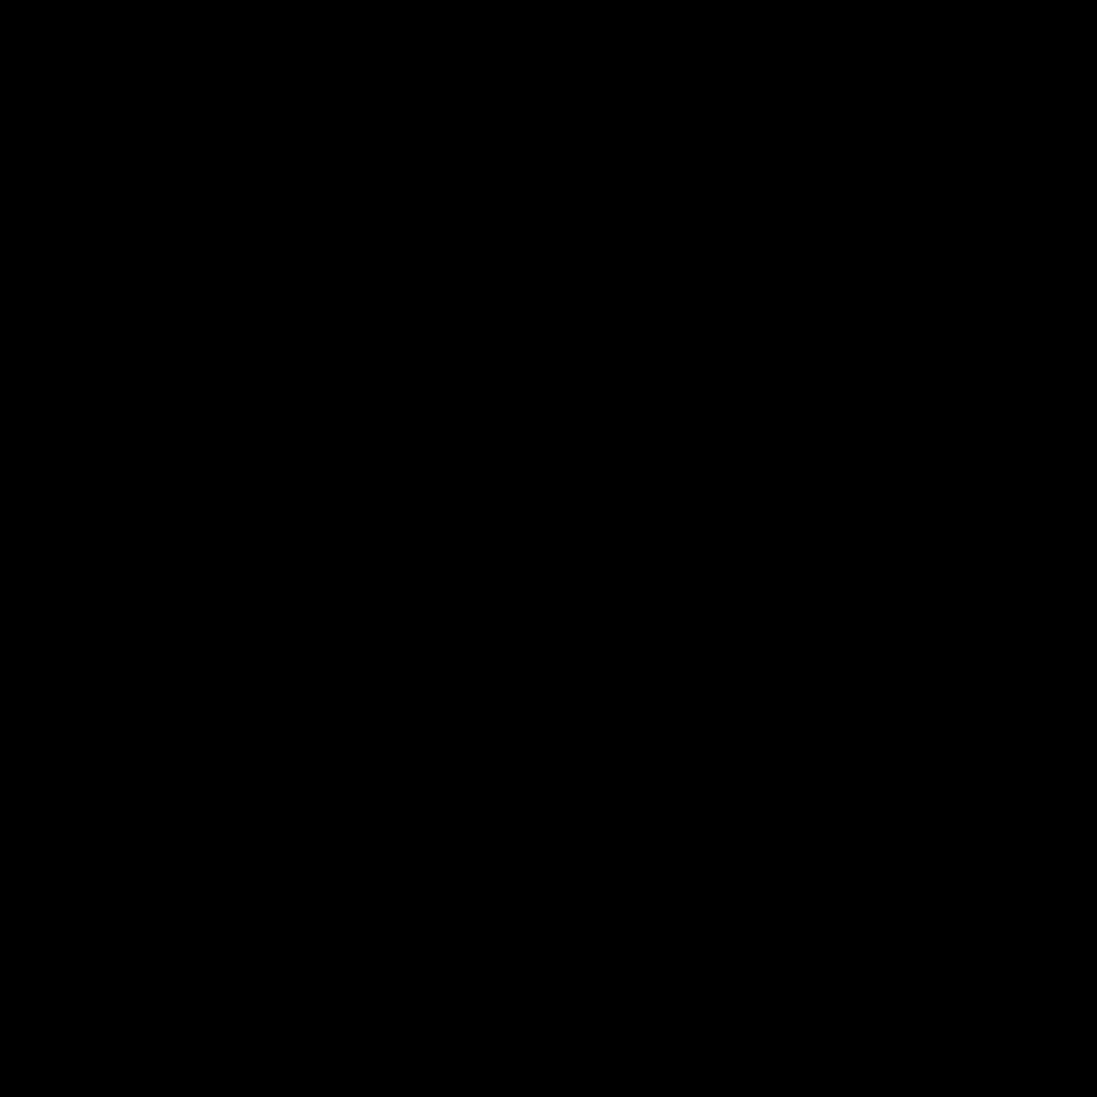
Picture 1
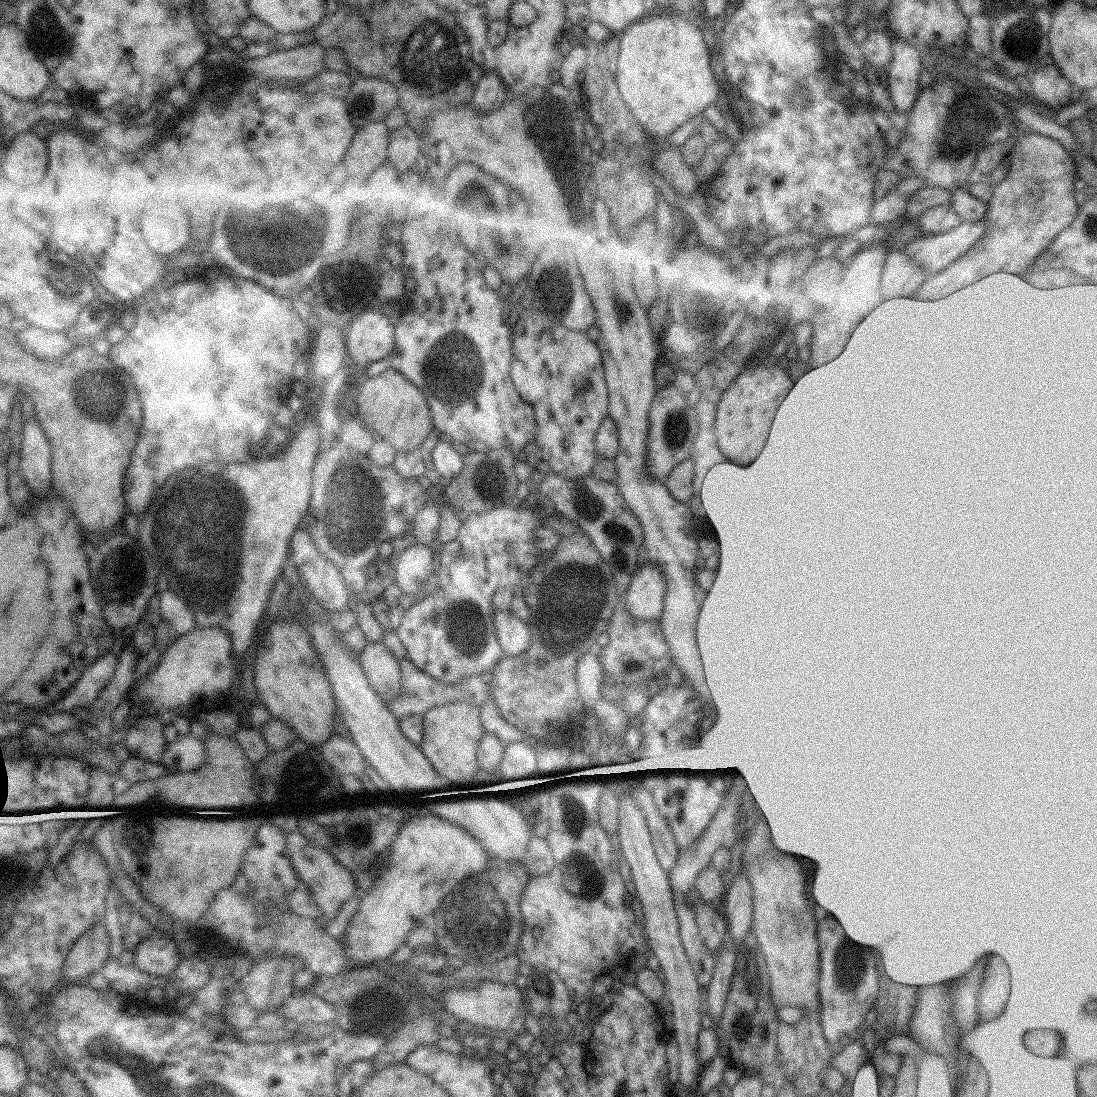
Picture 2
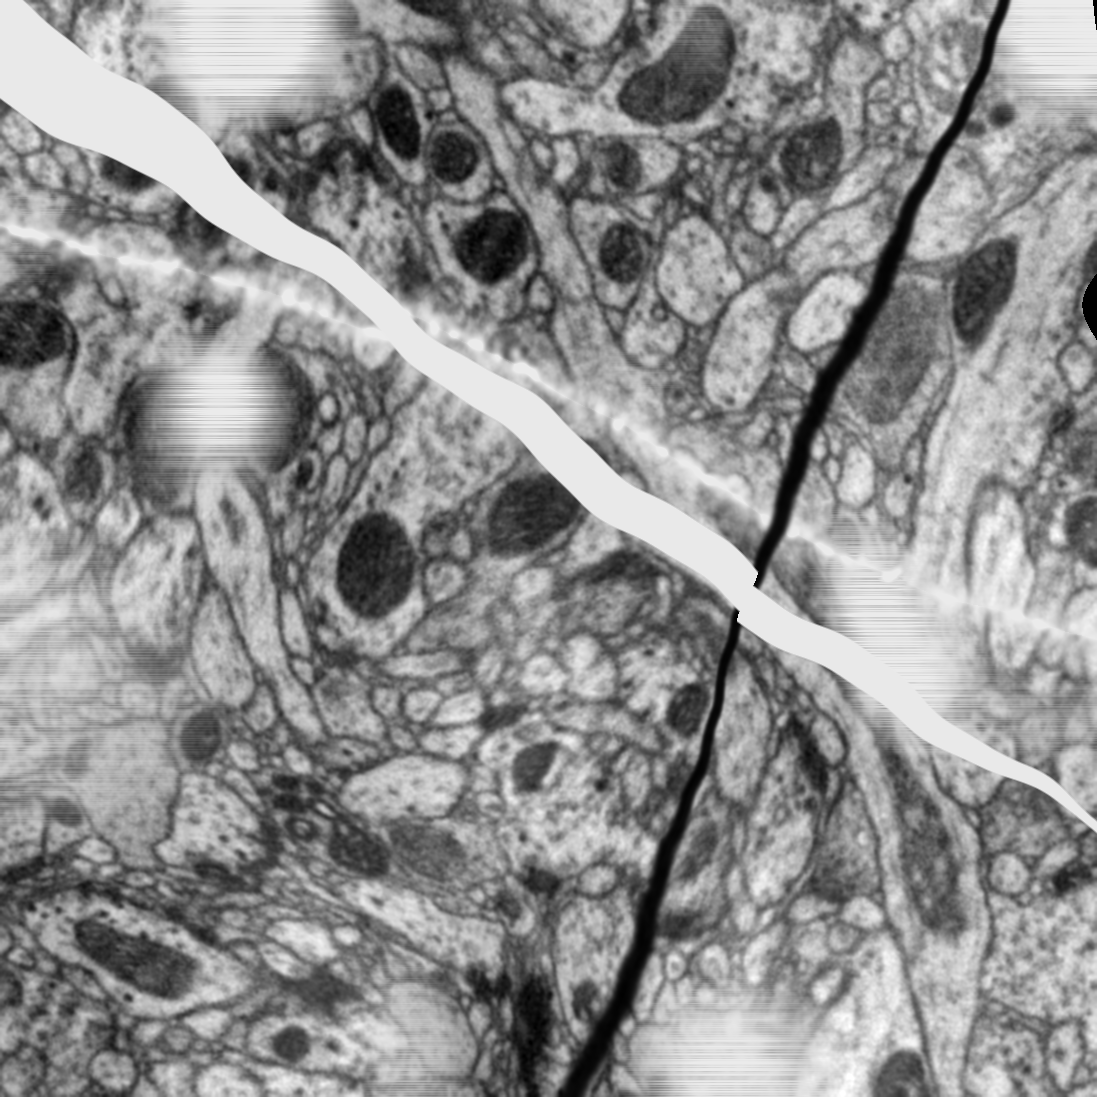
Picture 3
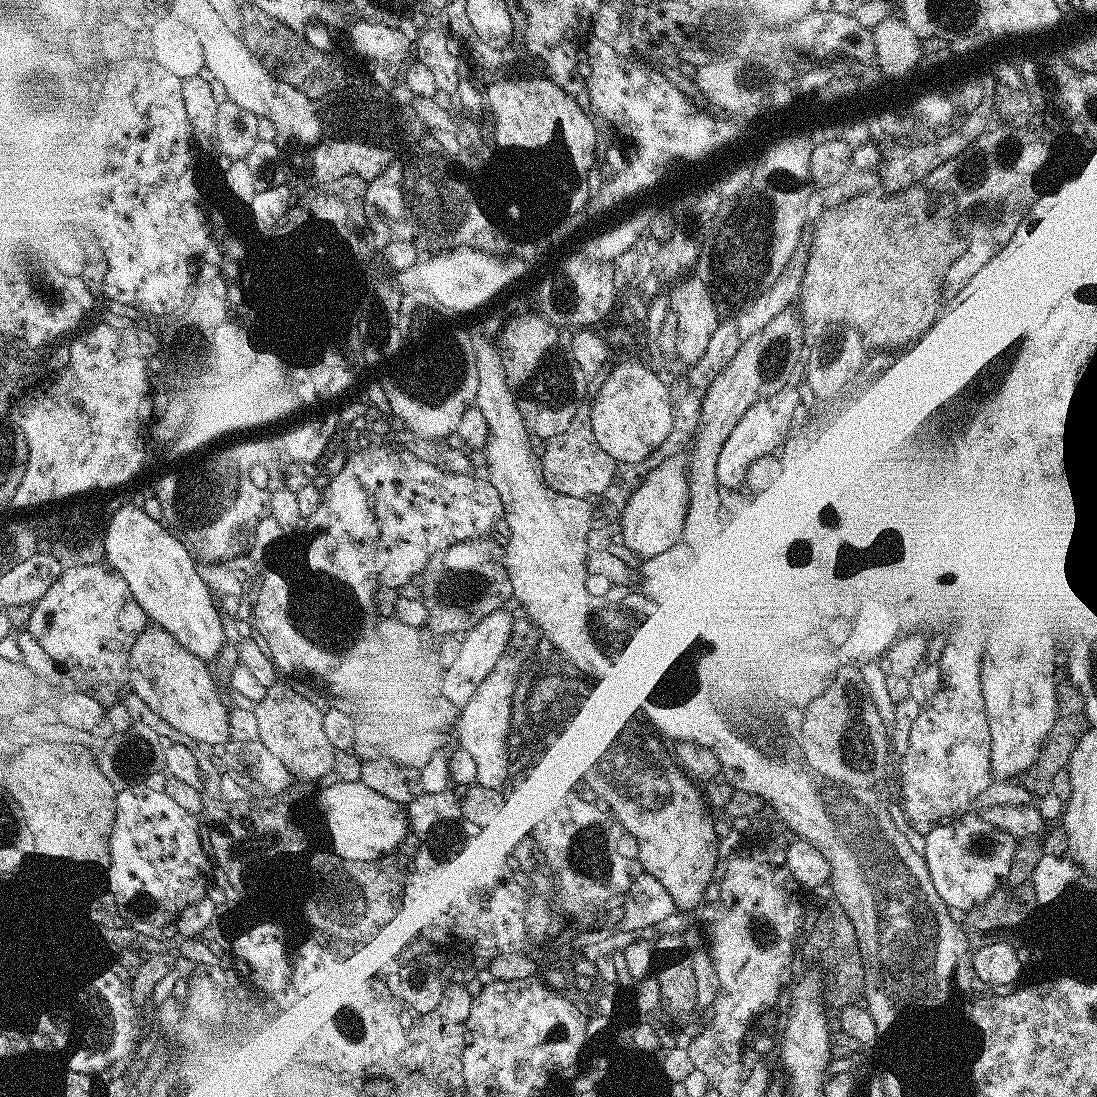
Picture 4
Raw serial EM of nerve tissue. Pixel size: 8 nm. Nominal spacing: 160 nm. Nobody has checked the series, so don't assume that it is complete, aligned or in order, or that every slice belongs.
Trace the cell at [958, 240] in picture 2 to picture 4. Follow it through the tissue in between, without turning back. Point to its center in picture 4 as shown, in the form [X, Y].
[773, 302]

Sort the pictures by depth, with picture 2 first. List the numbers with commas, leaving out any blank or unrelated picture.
2, 3, 4

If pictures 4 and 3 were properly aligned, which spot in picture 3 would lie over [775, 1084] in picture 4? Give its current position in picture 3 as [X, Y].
[765, 982]

